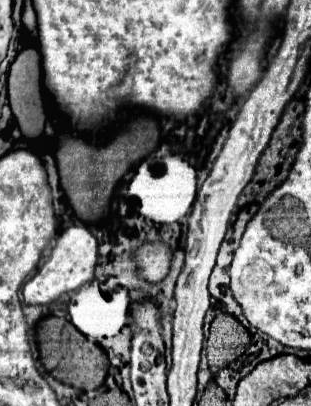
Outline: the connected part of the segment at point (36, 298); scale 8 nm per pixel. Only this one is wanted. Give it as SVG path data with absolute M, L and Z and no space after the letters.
M84 224L70 226L64 230L50 254L50 258L42 264L42 268L26 282L24 286L24 302L32 306L42 306L54 302L60 294L78 290L86 282L94 278L94 268L96 268L96 258L98 258L98 244L96 238L90 234L90 230Z

